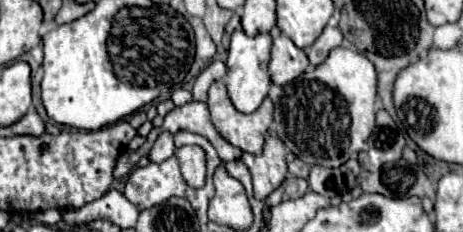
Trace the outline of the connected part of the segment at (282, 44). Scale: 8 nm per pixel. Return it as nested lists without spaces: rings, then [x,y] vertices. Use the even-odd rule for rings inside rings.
[[[281,34],[279,38],[273,40],[271,48],[271,62],[268,64],[268,71],[271,74],[273,84],[285,86],[297,76],[305,72],[309,66],[309,60],[301,48],[297,48],[291,38]]]

